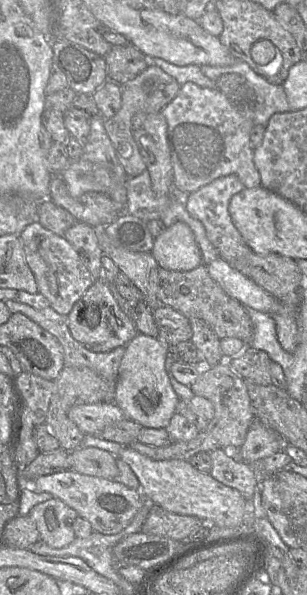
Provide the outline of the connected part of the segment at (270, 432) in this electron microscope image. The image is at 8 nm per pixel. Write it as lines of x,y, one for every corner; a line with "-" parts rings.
255,419
248,429
243,445
232,450
238,451
238,457
242,461
256,463
282,449
285,450
288,445
290,444
278,432

